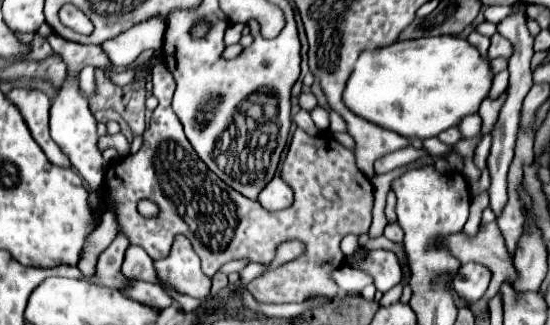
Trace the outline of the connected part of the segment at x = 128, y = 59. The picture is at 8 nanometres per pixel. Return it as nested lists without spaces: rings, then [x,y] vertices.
[[[151,17],[143,23],[133,25],[129,31],[101,43],[101,49],[107,51],[107,57],[113,65],[131,65],[137,55],[145,49],[161,49],[165,23],[161,17]]]

